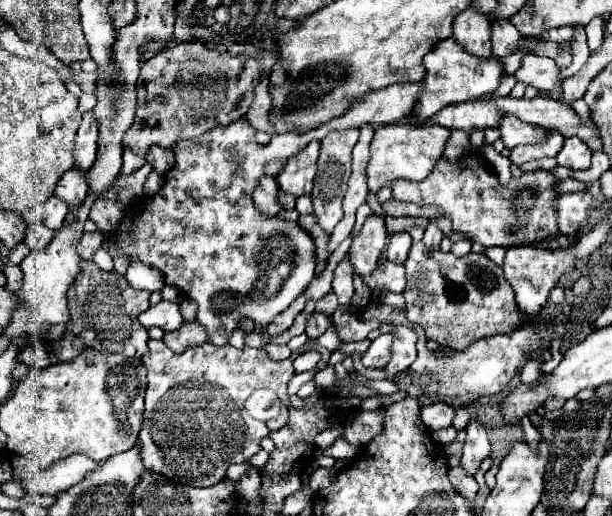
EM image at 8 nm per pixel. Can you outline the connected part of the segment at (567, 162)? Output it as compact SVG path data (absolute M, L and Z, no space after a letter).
M577 137L565 139L563 149L557 153L557 165L565 165L569 169L587 169L591 165L591 149Z

